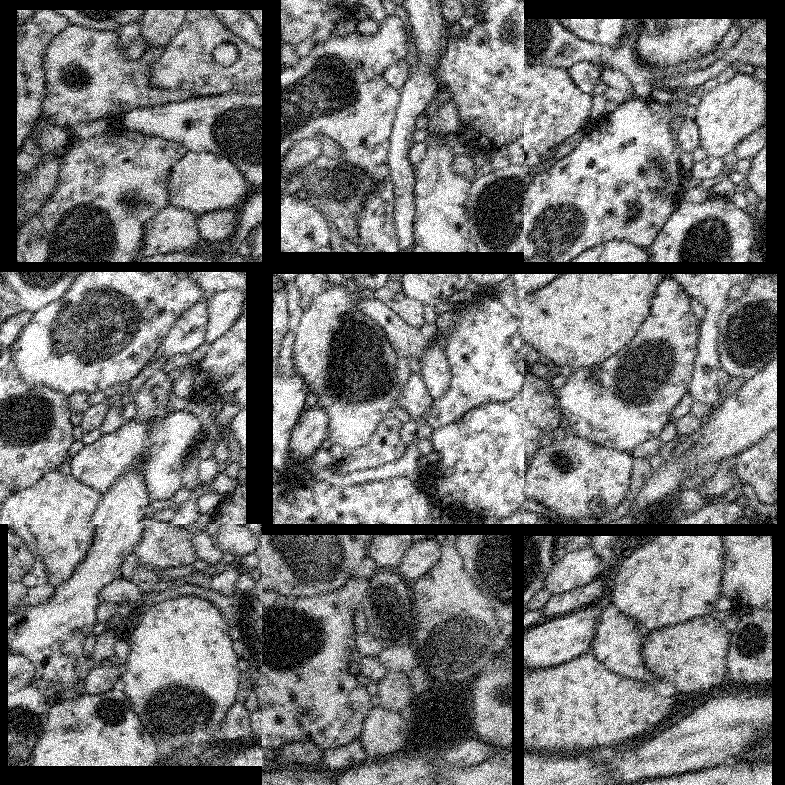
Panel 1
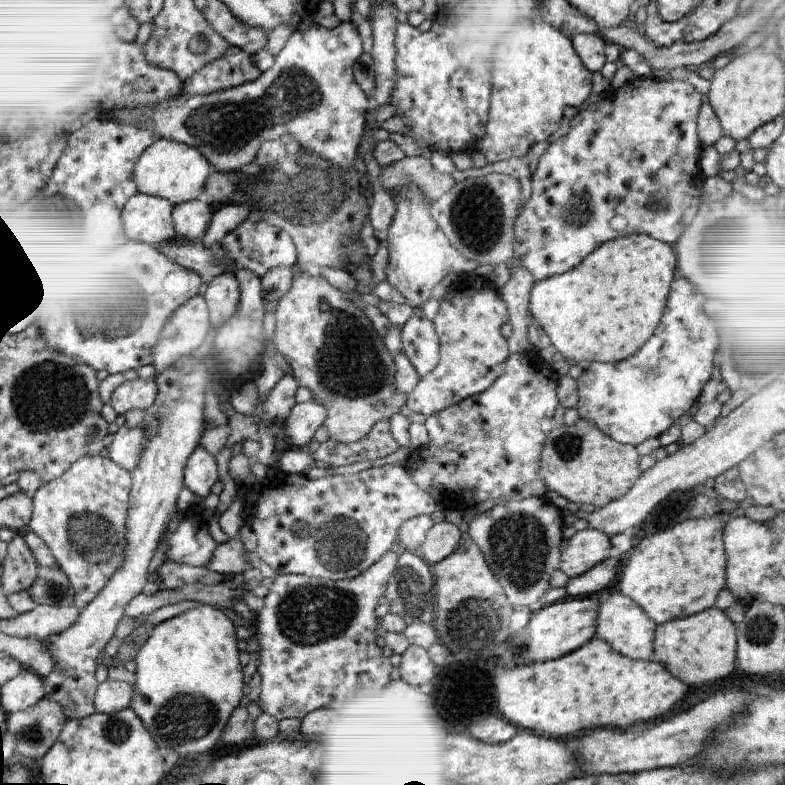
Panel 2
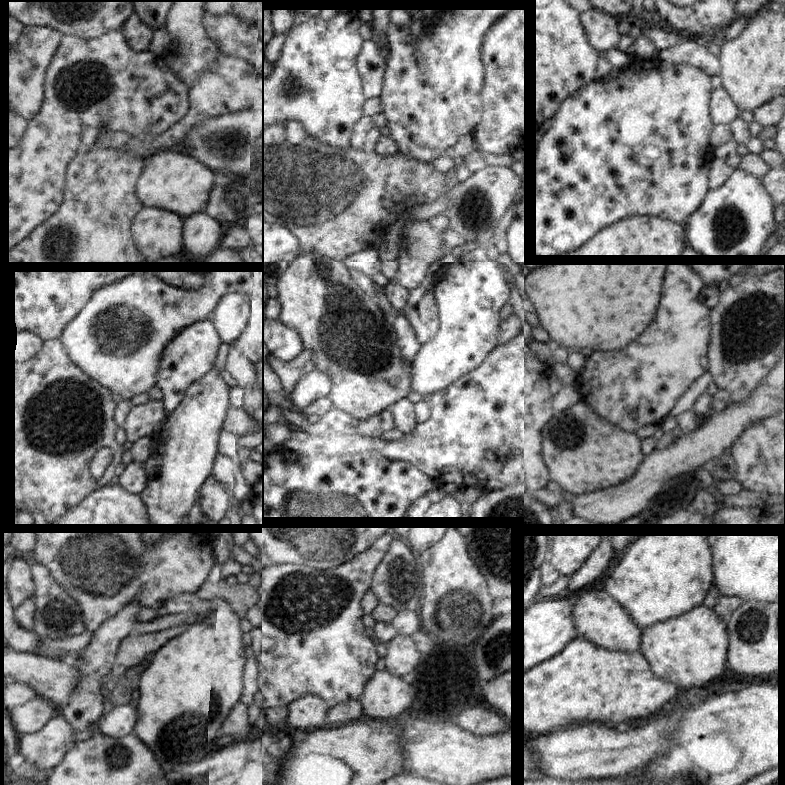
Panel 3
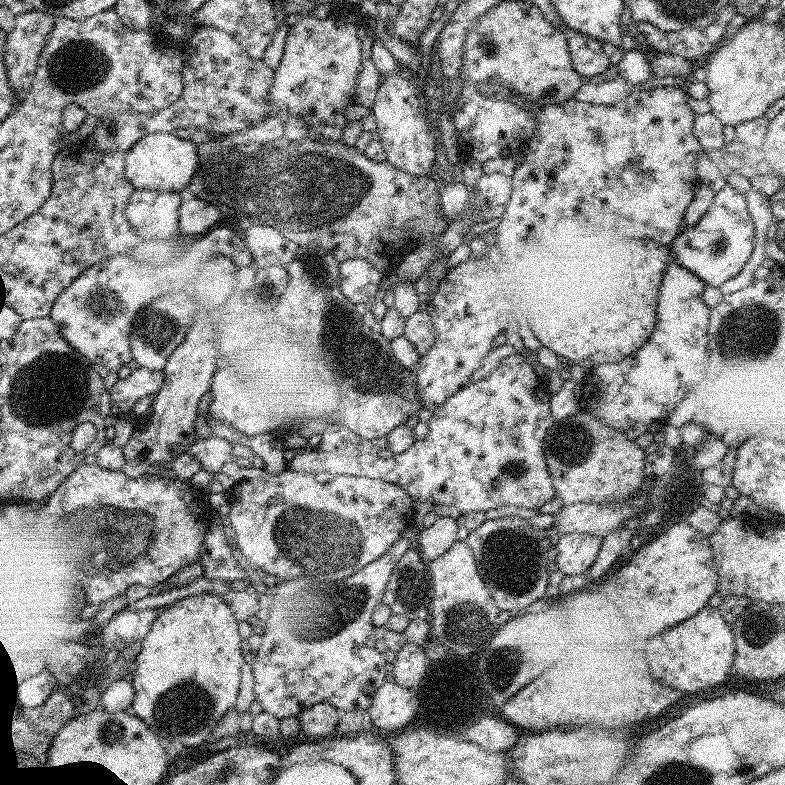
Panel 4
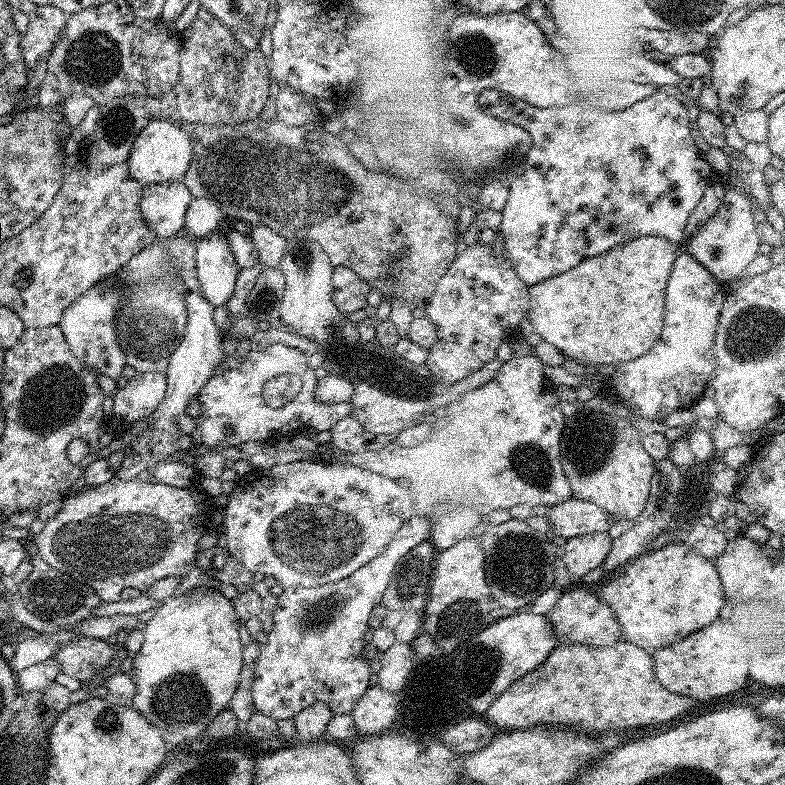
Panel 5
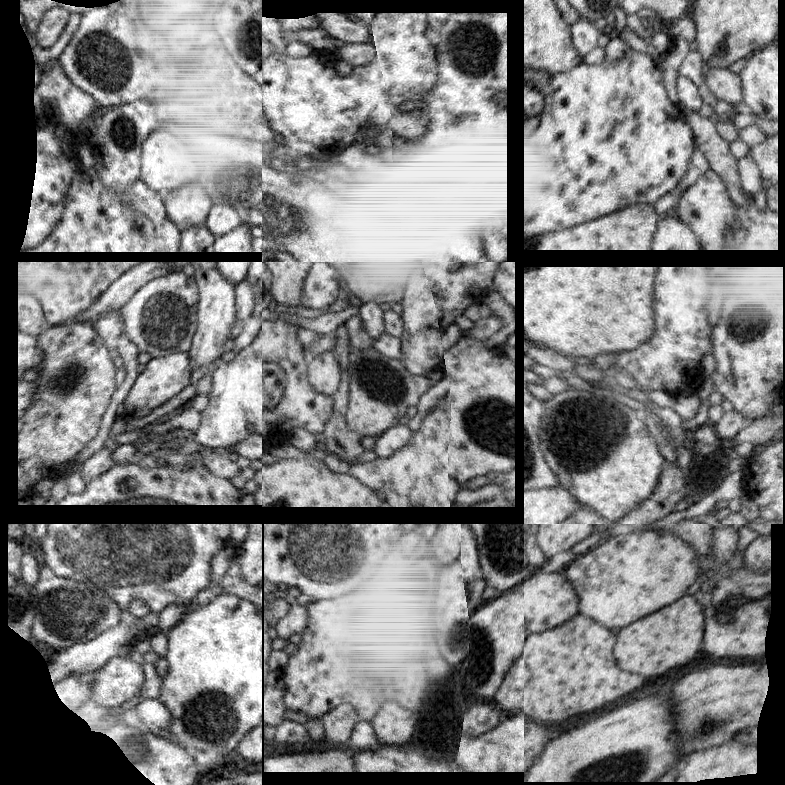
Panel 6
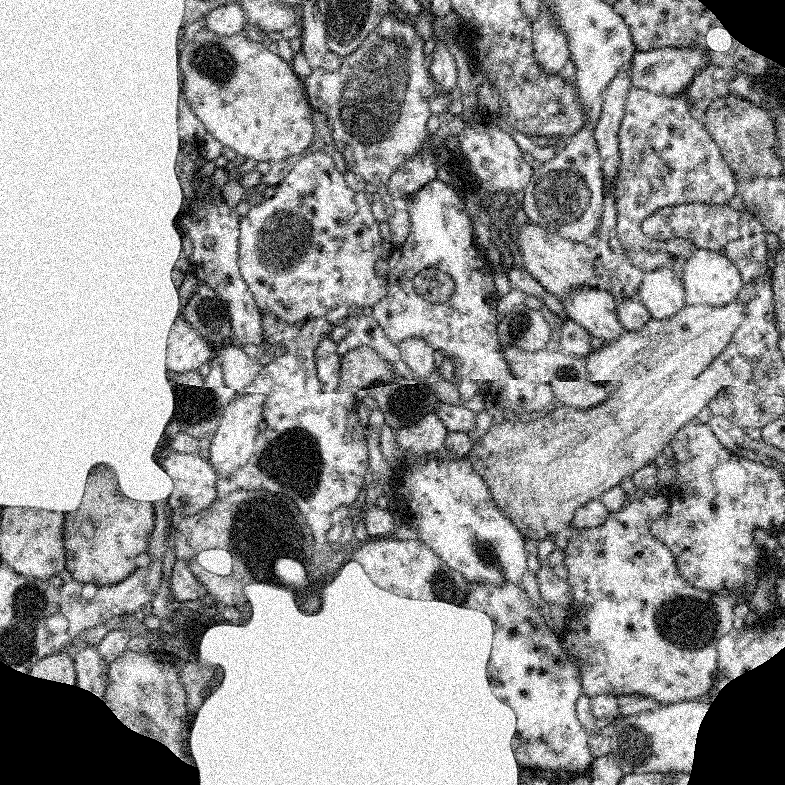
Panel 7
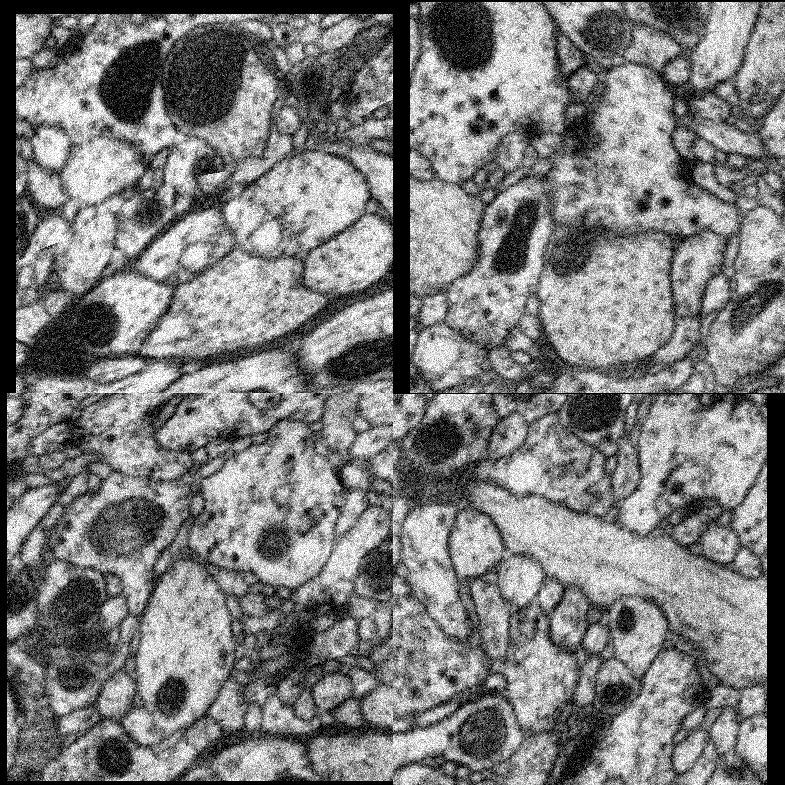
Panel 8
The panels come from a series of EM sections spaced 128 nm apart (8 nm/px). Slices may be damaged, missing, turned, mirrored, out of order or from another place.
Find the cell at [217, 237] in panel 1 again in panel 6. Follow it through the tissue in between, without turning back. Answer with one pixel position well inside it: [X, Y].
[222, 219]

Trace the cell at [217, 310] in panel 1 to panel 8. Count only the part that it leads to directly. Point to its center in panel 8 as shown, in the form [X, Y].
[569, 625]

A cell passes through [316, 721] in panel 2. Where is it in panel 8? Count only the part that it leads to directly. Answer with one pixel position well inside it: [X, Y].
[331, 691]

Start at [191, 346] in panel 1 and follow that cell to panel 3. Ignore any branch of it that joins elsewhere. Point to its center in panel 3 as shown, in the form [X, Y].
[194, 351]

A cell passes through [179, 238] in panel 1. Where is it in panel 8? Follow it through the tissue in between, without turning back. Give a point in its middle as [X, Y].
[520, 580]

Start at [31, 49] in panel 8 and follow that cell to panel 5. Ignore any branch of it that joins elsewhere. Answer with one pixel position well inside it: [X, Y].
[394, 392]

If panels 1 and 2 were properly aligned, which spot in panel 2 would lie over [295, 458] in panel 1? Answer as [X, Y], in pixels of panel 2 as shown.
[295, 457]

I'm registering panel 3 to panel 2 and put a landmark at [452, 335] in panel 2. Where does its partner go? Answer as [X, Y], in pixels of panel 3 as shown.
[454, 313]

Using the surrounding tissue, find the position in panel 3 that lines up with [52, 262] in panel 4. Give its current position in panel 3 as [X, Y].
[66, 287]

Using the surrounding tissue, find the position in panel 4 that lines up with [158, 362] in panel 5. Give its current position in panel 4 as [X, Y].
[155, 353]

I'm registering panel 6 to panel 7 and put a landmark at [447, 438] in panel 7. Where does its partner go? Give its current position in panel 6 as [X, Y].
[390, 332]

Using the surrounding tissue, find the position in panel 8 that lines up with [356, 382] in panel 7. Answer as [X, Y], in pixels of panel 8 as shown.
[390, 399]

